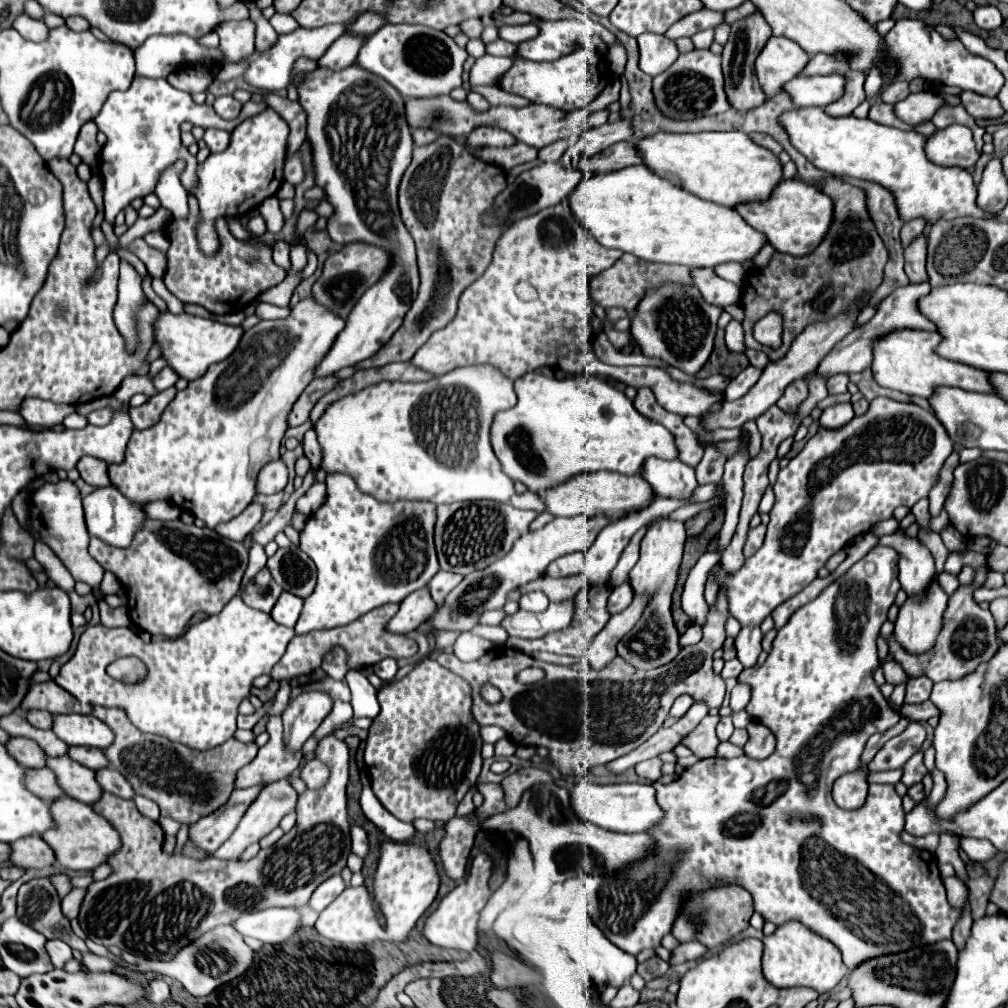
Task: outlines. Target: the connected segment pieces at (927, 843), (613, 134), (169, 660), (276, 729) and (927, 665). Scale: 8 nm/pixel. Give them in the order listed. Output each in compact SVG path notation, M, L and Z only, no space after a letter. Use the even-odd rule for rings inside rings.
M902 832L902 842L906 842L906 844L910 844L910 846L916 846L916 848L920 848L920 850L930 850L930 852L934 852L936 848L938 848L938 836L936 834L928 834L928 836L924 836L924 838L914 838L914 836L910 836L908 832Z
M618 120L614 124L606 122L604 126L598 128L588 128L580 140L570 146L564 156L560 158L560 164L568 170L574 168L574 160L578 160L578 156L594 156L598 152L602 152L602 148L608 148L620 140L630 140L632 126L628 120Z
M252 544L250 564L244 574L240 592L224 606L222 612L190 626L186 634L182 634L178 640L160 640L160 642L146 644L130 628L106 628L104 624L88 626L80 636L74 656L60 668L60 674L54 678L54 682L66 692L70 692L78 702L86 702L92 706L104 706L104 708L122 708L126 716L132 720L132 724L140 728L142 732L164 736L172 742L180 742L194 750L210 750L210 748L224 744L236 732L238 704L242 702L242 698L250 694L252 680L260 674L270 674L270 670L284 656L288 642L294 638L294 628L276 624L270 618L270 614L248 608L242 600L242 592L246 584L250 584L254 576L266 566L266 560L268 558L264 554L264 548L258 544ZM124 656L136 656L146 664L146 680L126 684L106 674L106 666Z
M270 716L266 730L270 734L270 740L266 742L266 746L258 750L258 756L238 772L236 776L238 788L272 784L288 776L296 768L296 764L300 764L302 760L302 750L288 752L286 748L282 716Z
M984 562L976 568L974 572L974 578L970 584L964 584L960 586L948 600L948 608L946 608L946 614L944 614L944 628L936 640L936 646L922 654L922 656L910 656L902 650L900 644L896 644L896 640L892 638L890 640L890 652L894 654L894 660L898 660L902 664L902 668L906 670L908 676L916 678L916 676L928 676L930 680L934 682L940 682L940 680L958 680L962 676L966 676L968 672L974 672L976 666L980 662L986 662L990 660L996 650L998 650L998 642L996 642L996 624L994 624L994 616L990 614L990 610L982 610L972 594L974 590L978 590L980 586L984 586L986 582L986 576L990 572L990 564Z

